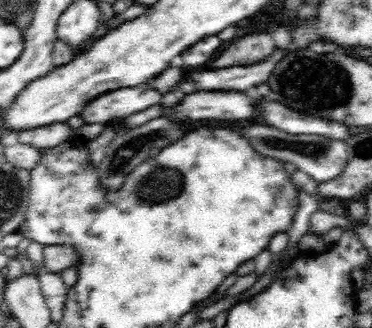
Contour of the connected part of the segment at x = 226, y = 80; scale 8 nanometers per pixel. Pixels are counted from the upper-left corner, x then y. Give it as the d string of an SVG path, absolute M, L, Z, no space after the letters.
M278 49L275 57L251 67L229 67L217 71L189 73L187 81L193 83L193 91L245 91L249 87L257 87L257 83L263 83L271 75L273 65L285 53L287 52Z

